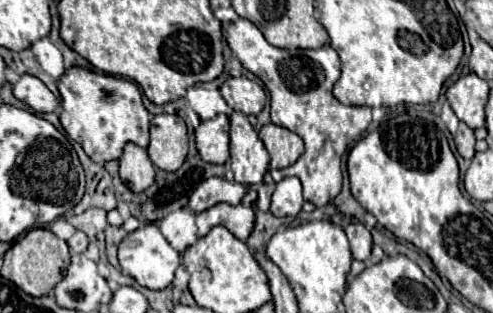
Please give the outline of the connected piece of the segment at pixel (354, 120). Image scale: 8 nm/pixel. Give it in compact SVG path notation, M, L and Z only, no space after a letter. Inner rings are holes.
M239 19L227 29L227 43L235 57L257 75L271 93L271 121L279 127L285 127L297 133L305 143L305 153L291 167L281 169L283 177L295 175L301 179L303 197L311 201L315 207L323 207L333 201L343 185L341 175L341 157L347 147L357 141L371 123L369 107L349 107L339 103L333 97L333 85L337 83L339 55L331 49L331 45L323 45L321 49L279 49L267 43L263 33L247 19Z

